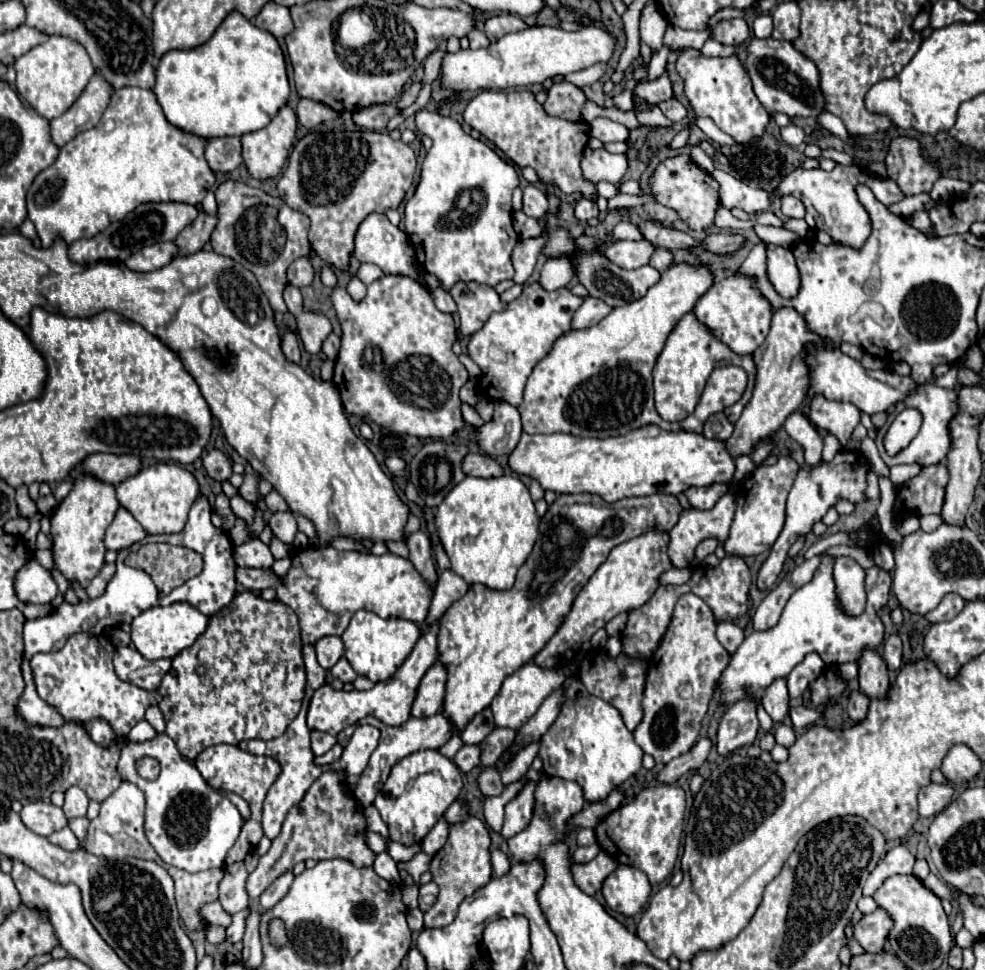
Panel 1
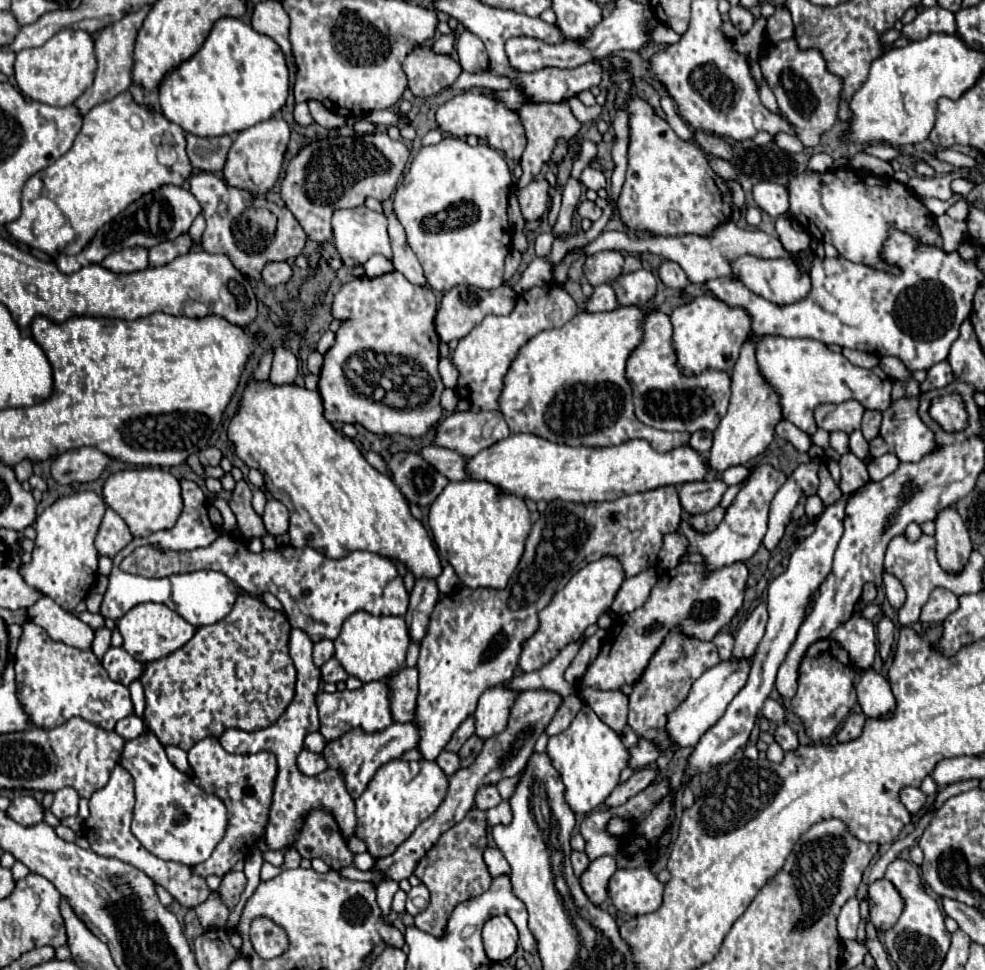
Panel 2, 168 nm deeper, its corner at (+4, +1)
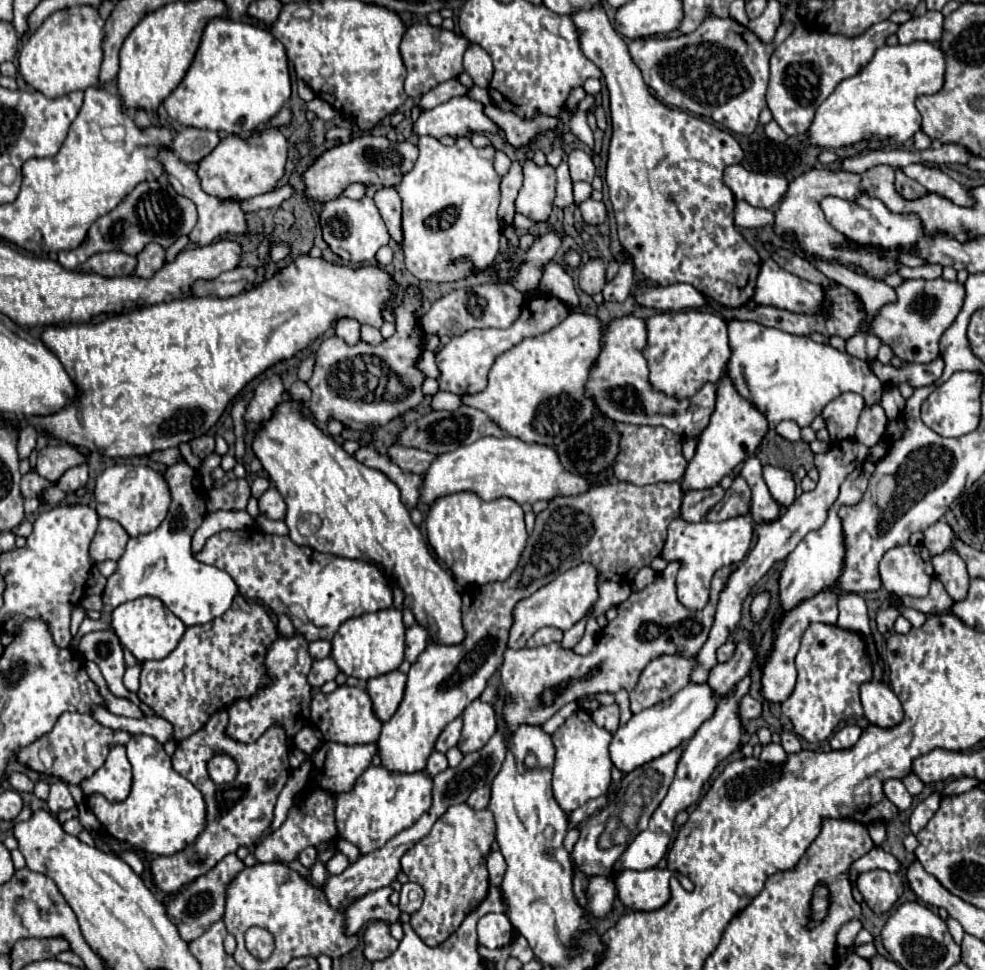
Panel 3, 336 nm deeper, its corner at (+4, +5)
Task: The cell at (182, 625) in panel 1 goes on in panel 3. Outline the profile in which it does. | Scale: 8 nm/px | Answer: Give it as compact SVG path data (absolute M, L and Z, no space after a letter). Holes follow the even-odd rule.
M150 596L120 604L112 612L110 626L116 632L116 636L120 638L122 646L128 648L138 662L166 658L178 646L178 642L186 630L184 622L178 616L174 616L158 598L150 598Z

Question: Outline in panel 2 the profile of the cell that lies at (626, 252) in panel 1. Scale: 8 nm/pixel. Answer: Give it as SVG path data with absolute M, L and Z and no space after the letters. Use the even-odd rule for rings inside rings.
M604 250L598 254L592 254L584 262L584 274L592 286L610 282L612 278L620 276L624 266L624 256L622 252L616 250Z

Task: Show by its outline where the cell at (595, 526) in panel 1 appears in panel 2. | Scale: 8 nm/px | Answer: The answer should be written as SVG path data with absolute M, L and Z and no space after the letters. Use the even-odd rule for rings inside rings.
M674 486L628 494L612 502L566 504L566 516L564 516L564 500L554 500L548 504L542 516L534 522L532 532L526 540L524 556L504 590L460 588L454 594L440 596L438 604L434 606L430 614L428 632L420 644L422 658L418 658L420 694L418 694L418 708L416 708L416 724L420 726L418 750L424 754L424 758L426 760L438 758L438 754L446 748L446 744L450 742L460 722L464 722L464 718L474 714L478 698L482 696L484 690L512 680L514 670L518 668L520 650L524 642L540 626L538 612L544 610L544 606L548 606L548 602L552 600L552 594L556 590L562 590L566 582L582 566L610 554L622 560L628 578L648 570L650 566L654 568L658 562L658 550L662 546L664 534L674 532L680 526L680 522L682 522L682 506Z

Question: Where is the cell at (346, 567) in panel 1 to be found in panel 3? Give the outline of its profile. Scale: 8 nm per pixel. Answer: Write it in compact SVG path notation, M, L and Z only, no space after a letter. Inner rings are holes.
M254 528L222 530L208 538L202 552L194 556L204 564L228 572L242 596L258 600L268 608L276 600L284 602L286 608L298 604L308 622L312 622L312 626L324 626L324 630L338 630L348 618L392 606L392 588L378 566L322 554L308 546L294 544L288 536L266 534Z

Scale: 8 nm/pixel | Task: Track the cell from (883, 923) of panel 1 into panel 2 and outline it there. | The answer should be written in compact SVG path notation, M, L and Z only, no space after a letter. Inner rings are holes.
M886 878L874 882L868 888L870 896L870 922L876 930L890 930L896 924L896 918L902 914L902 898L898 890Z

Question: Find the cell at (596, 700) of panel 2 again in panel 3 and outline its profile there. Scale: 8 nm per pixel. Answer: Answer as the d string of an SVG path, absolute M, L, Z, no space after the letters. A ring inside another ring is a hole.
M612 704L612 706L600 706L598 710L592 712L592 720L600 728L606 728L608 732L614 732L618 728L618 716L620 716L620 710L618 710L616 704Z

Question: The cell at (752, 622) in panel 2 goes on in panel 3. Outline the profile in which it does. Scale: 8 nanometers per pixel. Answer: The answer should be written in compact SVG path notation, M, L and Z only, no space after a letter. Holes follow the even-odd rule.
M740 642L736 646L734 656L726 664L718 664L708 678L708 686L720 698L732 694L736 684L750 672L752 666L752 648L748 642Z

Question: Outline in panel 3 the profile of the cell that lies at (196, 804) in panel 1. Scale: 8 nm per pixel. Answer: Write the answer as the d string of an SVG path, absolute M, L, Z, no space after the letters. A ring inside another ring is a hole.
M136 734L126 744L128 760L132 764L132 790L122 802L108 802L100 794L86 796L88 810L98 818L102 828L136 850L160 856L172 856L192 844L196 836L204 830L206 804L196 786L184 776L174 772L170 756L164 752L164 746L152 736Z

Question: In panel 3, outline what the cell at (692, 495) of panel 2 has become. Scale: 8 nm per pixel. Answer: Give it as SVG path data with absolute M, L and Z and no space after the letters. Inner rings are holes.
M720 486L706 488L706 490L686 492L684 500L682 500L682 512L680 512L680 516L686 522L700 522L700 520L704 520L706 512L714 504L718 504L722 498L724 498L724 490Z

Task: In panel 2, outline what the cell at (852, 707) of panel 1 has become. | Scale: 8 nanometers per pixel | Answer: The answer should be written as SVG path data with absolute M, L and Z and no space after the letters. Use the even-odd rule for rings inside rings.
M850 712L850 716L844 720L842 730L836 734L838 742L848 742L848 740L858 738L860 732L862 732L864 722L866 722L866 716L862 712Z

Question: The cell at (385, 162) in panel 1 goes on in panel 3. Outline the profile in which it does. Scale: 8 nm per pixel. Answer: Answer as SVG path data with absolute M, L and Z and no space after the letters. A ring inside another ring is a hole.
M360 136L350 140L348 144L338 144L326 150L304 174L306 196L316 198L322 204L334 200L342 194L342 190L352 182L376 184L376 186L398 186L402 176L412 170L418 156L418 148L414 144L392 144L386 136Z

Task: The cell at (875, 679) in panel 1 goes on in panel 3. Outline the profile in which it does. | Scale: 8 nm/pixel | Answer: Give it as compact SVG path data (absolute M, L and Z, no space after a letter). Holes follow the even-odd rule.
M866 682L860 686L864 716L878 728L898 726L904 718L902 704L890 686L882 682Z

